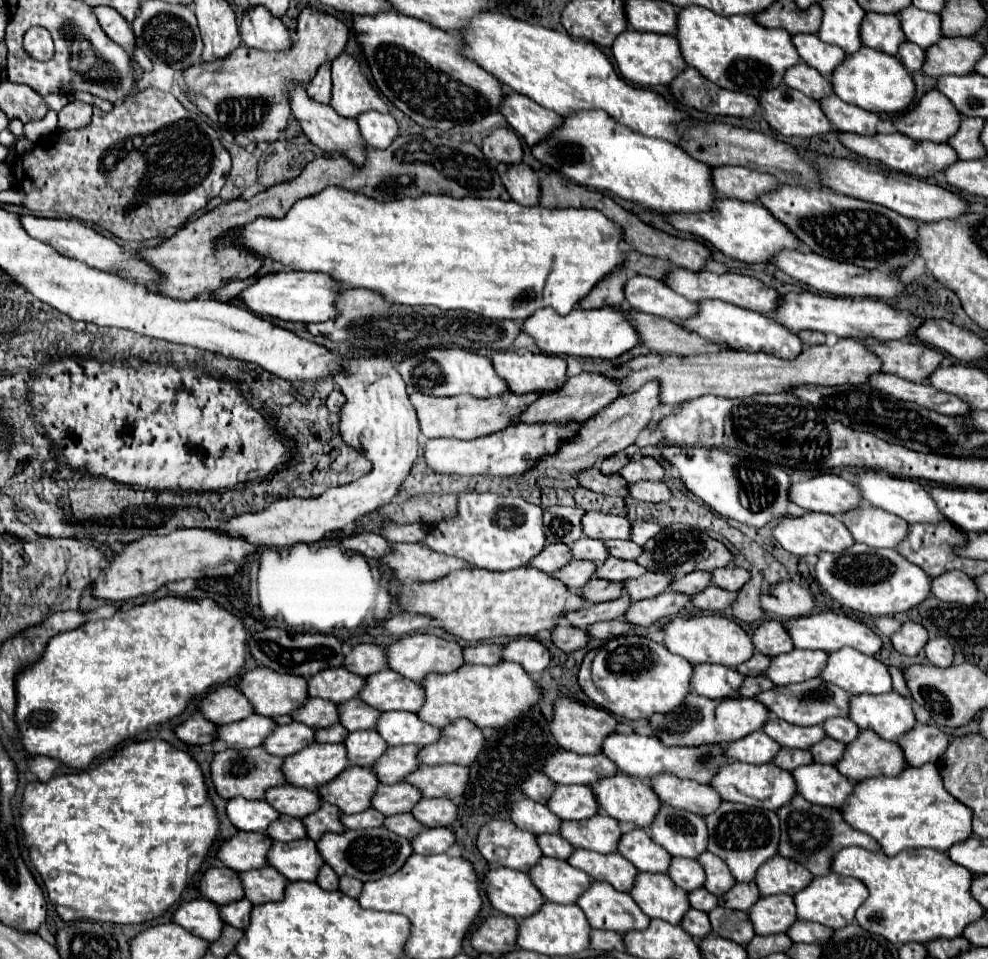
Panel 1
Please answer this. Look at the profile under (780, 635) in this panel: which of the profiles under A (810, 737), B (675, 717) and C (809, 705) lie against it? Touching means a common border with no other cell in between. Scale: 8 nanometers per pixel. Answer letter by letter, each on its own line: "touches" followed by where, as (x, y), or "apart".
A: apart
B: apart
C: apart

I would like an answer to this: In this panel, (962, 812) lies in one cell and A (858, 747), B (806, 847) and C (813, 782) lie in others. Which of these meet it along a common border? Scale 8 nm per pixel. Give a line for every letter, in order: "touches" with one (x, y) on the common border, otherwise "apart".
A: touches (881, 775)
B: touches (859, 830)
C: touches (847, 797)

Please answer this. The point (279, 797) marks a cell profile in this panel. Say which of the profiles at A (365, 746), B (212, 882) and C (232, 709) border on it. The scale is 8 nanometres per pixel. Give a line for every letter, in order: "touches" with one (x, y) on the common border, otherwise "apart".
A: apart
B: apart
C: apart

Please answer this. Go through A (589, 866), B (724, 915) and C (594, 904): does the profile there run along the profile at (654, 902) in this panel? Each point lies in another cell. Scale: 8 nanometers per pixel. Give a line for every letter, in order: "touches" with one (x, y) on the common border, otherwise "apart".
A: touches (633, 881)
B: apart
C: touches (638, 906)

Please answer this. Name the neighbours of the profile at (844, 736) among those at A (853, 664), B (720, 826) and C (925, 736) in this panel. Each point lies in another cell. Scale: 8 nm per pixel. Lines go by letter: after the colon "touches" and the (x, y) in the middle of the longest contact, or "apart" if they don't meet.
A: apart
B: apart
C: apart

